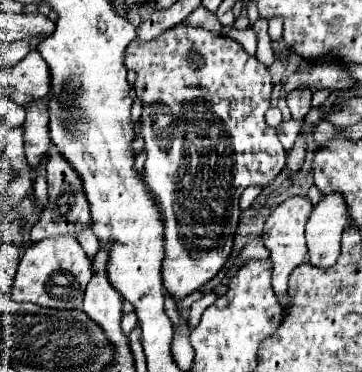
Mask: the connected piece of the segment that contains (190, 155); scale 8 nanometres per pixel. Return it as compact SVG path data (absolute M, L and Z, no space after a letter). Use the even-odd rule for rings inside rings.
M176 25L174 29L168 29L164 33L160 33L158 37L150 39L150 41L140 41L134 39L130 41L130 45L126 47L126 57L124 57L124 65L132 71L136 71L138 79L136 79L136 97L142 99L142 117L140 117L140 133L144 137L146 149L148 149L148 157L146 157L146 167L144 167L144 181L152 191L154 201L160 207L162 213L162 221L164 221L164 243L166 243L166 259L164 259L164 267L162 267L162 277L164 277L164 291L174 297L176 301L182 301L184 297L202 291L202 287L226 265L232 247L234 247L234 235L236 235L236 227L240 223L240 195L248 185L268 185L272 179L276 179L276 175L284 169L286 165L286 149L282 147L282 143L278 141L276 129L272 129L266 121L264 121L264 113L270 107L270 95L272 95L272 83L270 83L270 73L266 69L266 65L262 65L256 57L248 55L240 43L236 43L234 39L228 39L224 35L214 35L208 31L202 31L198 27L192 25ZM190 53L198 53L200 59L194 63Z

